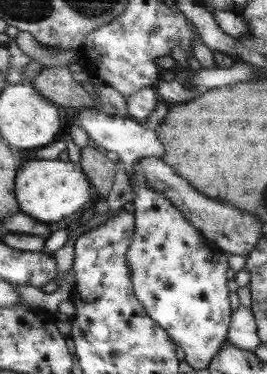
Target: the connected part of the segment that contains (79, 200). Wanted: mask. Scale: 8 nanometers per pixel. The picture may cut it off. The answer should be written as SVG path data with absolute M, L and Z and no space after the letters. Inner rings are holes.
M29 159L27 163L23 162L17 182L22 211L47 225L69 217L91 201L91 182L87 181L85 174L81 171L81 164L73 164L71 160Z

